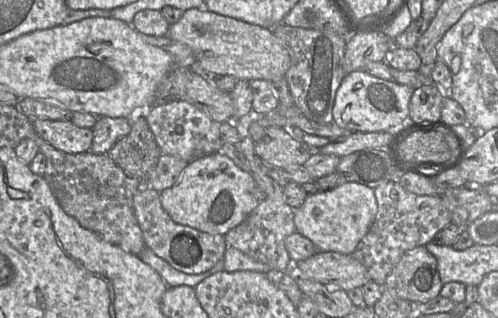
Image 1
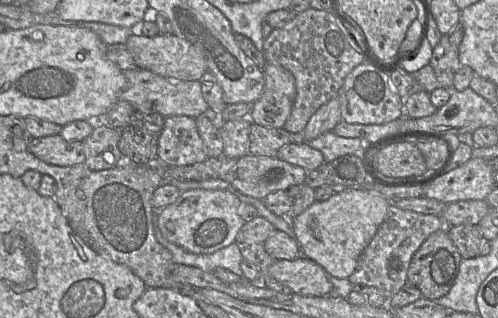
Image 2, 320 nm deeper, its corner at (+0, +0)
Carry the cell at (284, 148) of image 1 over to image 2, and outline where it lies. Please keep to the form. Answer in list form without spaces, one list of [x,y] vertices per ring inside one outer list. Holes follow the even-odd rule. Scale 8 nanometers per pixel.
[[[255,123],[250,128],[249,154],[276,157],[278,150],[290,143],[290,132],[282,128],[267,128]]]

